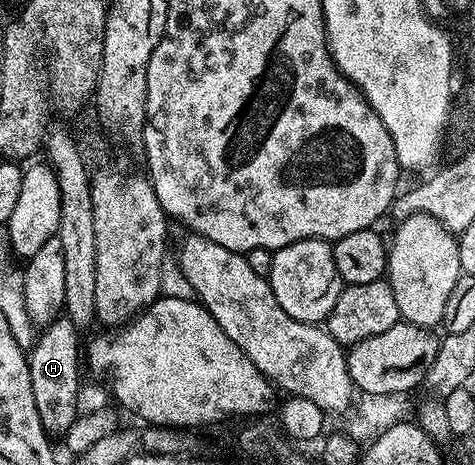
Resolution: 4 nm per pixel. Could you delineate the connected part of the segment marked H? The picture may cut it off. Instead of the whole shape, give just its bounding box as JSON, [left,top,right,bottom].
[28,315,81,435]

